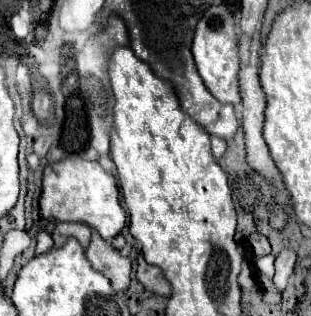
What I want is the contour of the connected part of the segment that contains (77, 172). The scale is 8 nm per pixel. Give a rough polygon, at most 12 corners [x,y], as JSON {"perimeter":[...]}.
{"perimeter":[[98,162],[44,168],[40,216],[86,222],[104,240],[126,224]]}

